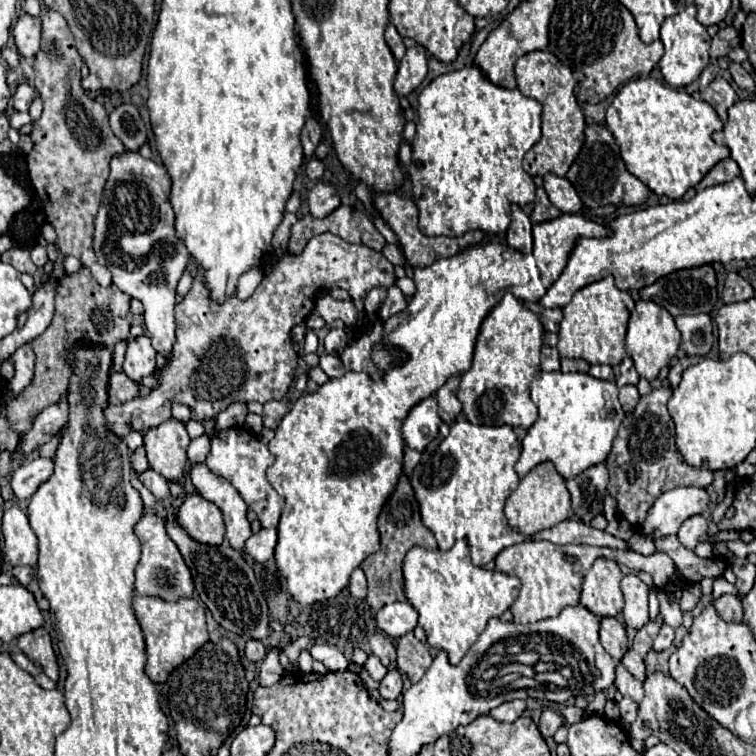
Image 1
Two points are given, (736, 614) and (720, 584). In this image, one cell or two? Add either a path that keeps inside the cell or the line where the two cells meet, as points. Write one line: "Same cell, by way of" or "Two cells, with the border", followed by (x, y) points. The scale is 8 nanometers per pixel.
Two cells, with the border (713, 600), (716, 600), (718, 597), (721, 597), (725, 594), (737, 595), (742, 600)

